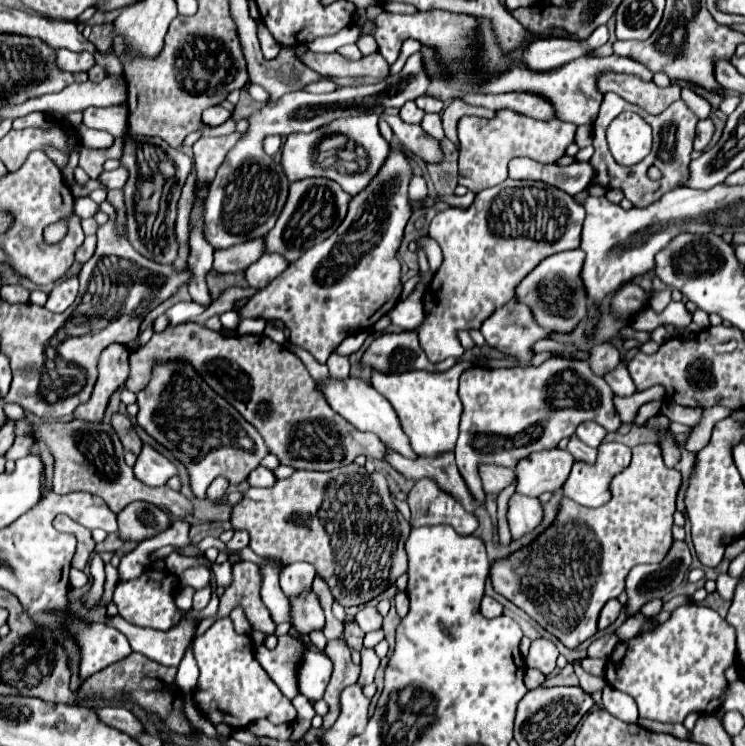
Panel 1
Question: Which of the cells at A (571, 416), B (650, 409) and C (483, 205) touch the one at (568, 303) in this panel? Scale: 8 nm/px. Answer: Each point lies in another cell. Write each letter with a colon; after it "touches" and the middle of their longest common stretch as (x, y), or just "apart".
A: apart
B: apart
C: touches (539, 263)

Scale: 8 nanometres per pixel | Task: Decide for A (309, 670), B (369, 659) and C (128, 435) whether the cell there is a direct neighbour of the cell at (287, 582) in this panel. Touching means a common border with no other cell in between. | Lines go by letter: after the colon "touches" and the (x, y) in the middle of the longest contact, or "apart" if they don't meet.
A: apart
B: apart
C: apart

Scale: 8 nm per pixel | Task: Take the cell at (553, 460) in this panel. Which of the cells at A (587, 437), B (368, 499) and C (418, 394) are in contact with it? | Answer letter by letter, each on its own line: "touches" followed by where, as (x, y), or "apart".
A: apart
B: apart
C: apart

